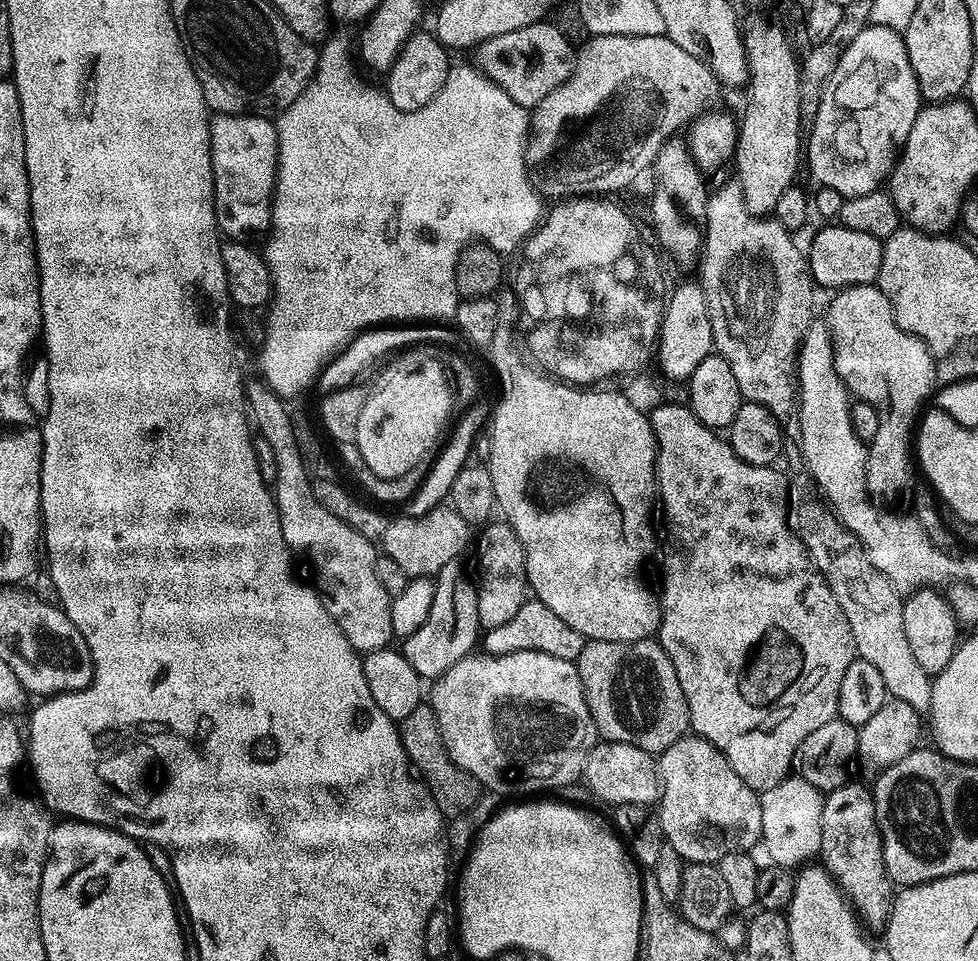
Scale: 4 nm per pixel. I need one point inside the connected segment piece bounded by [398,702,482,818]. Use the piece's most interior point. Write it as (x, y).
(455, 790)

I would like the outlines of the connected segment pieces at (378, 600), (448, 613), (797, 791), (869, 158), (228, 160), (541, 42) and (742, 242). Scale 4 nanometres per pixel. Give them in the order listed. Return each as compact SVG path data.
M263 382L249 383L246 388L251 423L259 439L270 442L277 462L274 495L282 522L282 534L293 553L301 552L312 563L316 571L314 587L320 595L322 606L326 606L330 618L338 622L350 646L361 654L387 648L394 640L390 622L392 597L382 590L382 582L378 582L378 573L374 571L377 545L342 522L342 518L334 518L334 514L330 514L330 510L326 510L318 498L314 498L310 469L304 462L304 455L294 434L293 413L288 413L283 402L275 395L279 396Z
M452 560L442 570L437 572L434 579L434 606L430 606L430 618L412 636L403 641L402 651L405 658L414 666L414 670L422 678L441 676L461 656L467 656L477 647L482 636L480 619L478 618L478 588L468 577L460 560Z
M789 774L778 786L770 786L770 790L760 793L760 805L762 806L762 848L768 851L768 856L777 868L789 870L799 869L807 865L808 860L819 857L820 843L822 842L822 806L824 805L825 793L819 792L810 782L806 782L798 774Z
M869 23L858 34L858 38L854 38L854 42L850 42L850 46L842 54L842 58L838 62L834 74L829 78L827 86L824 87L824 97L818 106L818 118L814 122L814 126L807 133L806 168L812 171L813 178L817 180L815 183L830 190L838 190L838 194L842 194L845 198L877 191L887 181L893 166L896 164L900 149L904 147L906 138L910 134L910 126L914 126L914 118L918 118L921 107L922 97L920 87L916 81L914 70L910 66L910 58L906 54L903 35L899 31L887 28L886 26Z
M221 112L208 121L216 227L229 241L247 241L272 226L272 194L276 191L276 125L268 116L235 116Z
M549 22L522 26L522 30L510 30L510 34L498 34L489 40L482 40L474 48L474 64L479 71L490 78L518 106L526 110L535 108L550 90L554 90L570 76L576 65L577 49Z
M739 183L724 184L718 192L713 191L708 198L708 215L706 217L706 227L702 232L702 255L698 260L698 269L701 276L698 277L700 289L704 291L704 297L708 303L708 313L710 314L710 326L712 327L712 342L715 351L730 362L730 370L734 370L734 378L738 378L738 390L741 397L747 403L761 404L774 414L774 418L779 422L780 427L784 429L784 439L787 447L792 450L799 449L802 442L802 422L800 421L800 397L798 395L798 357L800 355L800 346L804 342L804 336L808 332L808 327L814 322L812 316L812 307L816 304L816 292L814 281L808 271L808 262L802 248L795 244L793 233L787 232L775 218L761 218L753 216L752 211L746 206L744 195L740 189Z

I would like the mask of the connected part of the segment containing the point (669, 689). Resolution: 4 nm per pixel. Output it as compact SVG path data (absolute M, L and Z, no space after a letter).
M655 639L631 640L588 640L582 654L574 661L578 674L582 678L582 690L586 698L588 713L596 723L596 731L605 741L626 742L630 746L638 746L653 754L666 751L674 742L689 735L688 703L686 694L682 694L682 686L678 682L678 674Z

